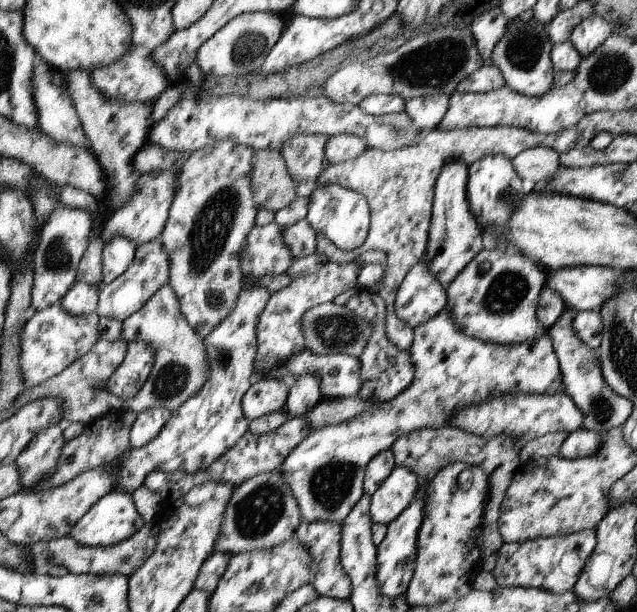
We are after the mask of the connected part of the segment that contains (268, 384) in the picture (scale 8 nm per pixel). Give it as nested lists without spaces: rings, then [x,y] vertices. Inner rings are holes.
[[[264,378],[253,382],[241,399],[242,413],[249,423],[287,407],[290,382]]]

